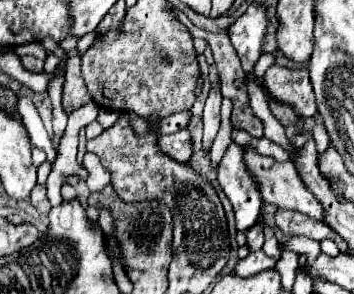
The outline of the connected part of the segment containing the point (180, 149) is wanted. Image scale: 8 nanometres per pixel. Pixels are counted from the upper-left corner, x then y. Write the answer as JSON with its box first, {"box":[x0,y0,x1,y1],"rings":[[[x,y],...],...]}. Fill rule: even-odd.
{"box":[158,129,192,163],"rings":[[[186,129],[172,133],[172,135],[162,135],[158,137],[158,149],[164,151],[168,157],[174,157],[180,163],[190,161],[192,155],[192,141],[190,141],[190,133]]]}

